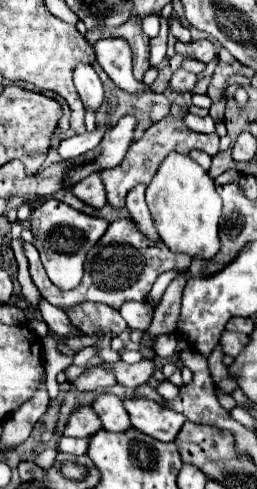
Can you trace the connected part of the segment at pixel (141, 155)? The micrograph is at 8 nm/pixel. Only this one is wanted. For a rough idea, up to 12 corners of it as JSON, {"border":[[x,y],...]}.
{"border":[[174,104],[116,168],[104,168],[108,202],[124,206],[128,190],[152,180],[172,150],[218,154],[218,134],[184,126]]}

